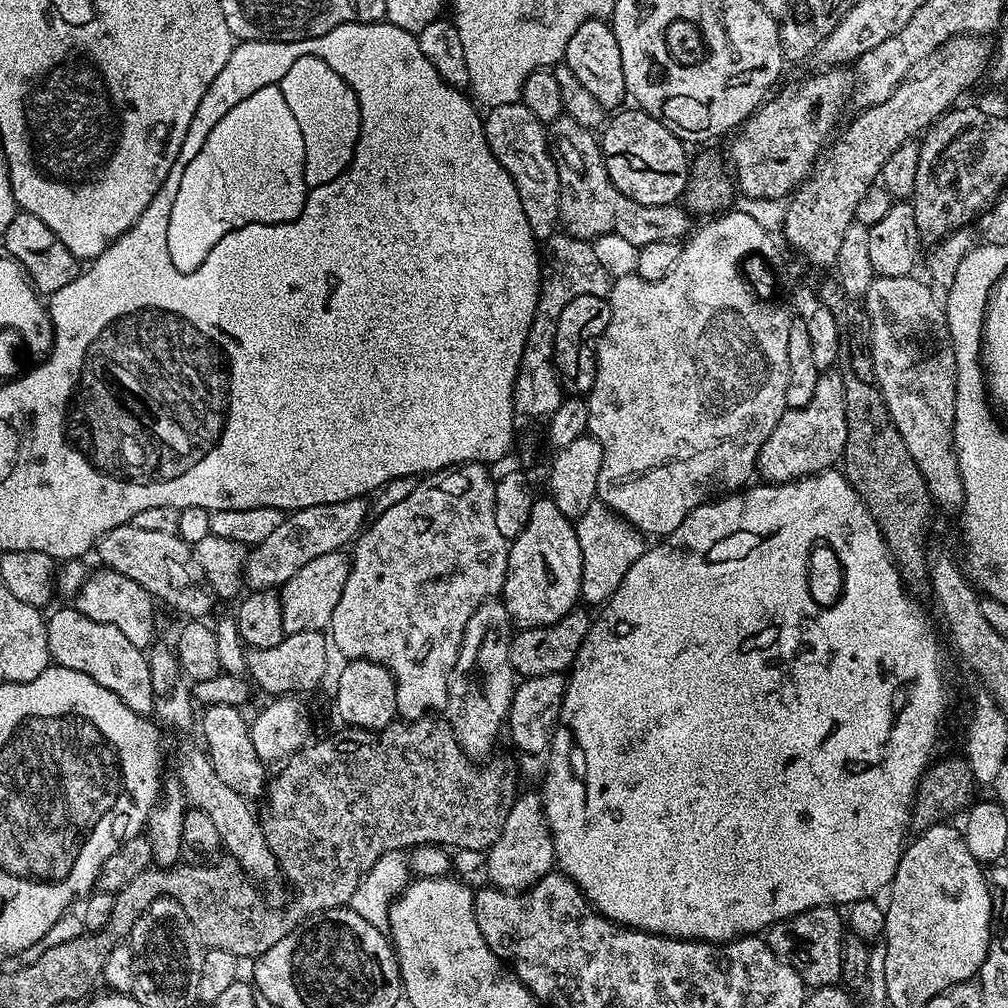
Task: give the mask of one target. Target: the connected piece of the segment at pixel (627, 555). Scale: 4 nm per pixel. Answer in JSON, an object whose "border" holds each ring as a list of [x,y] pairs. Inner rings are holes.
{"border":[[[592,504],[590,510],[576,522],[576,536],[579,548],[582,550],[583,576],[580,583],[581,599],[595,606],[607,603],[614,590],[626,576],[626,571],[645,552],[647,546],[643,533],[637,531],[632,524],[627,523],[615,511],[605,504]]]}

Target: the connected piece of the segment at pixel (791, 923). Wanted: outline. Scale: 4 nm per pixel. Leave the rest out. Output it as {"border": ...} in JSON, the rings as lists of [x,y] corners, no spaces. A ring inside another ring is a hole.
{"border":[[[821,906],[811,908],[805,912],[800,912],[797,916],[791,916],[785,920],[780,920],[766,932],[766,943],[778,959],[786,966],[790,966],[804,980],[809,989],[827,988],[841,983],[840,979],[840,947],[844,945],[846,935],[846,924],[835,907]]]}

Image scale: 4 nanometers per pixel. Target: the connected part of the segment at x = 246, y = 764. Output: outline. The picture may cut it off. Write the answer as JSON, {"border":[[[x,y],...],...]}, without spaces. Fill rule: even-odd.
{"border":[[[230,704],[209,705],[203,712],[202,732],[206,753],[216,774],[230,789],[245,798],[260,797],[265,793],[268,781],[265,763],[260,761],[249,736],[249,723],[243,718],[239,707]]]}

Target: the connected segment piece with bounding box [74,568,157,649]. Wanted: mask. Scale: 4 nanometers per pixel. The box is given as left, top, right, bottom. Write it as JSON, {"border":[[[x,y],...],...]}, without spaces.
{"border":[[[112,568],[99,570],[80,588],[74,600],[74,607],[86,618],[94,618],[94,622],[106,622],[106,626],[118,626],[134,646],[147,649],[152,644],[156,632],[156,612],[152,609],[154,598],[134,578],[126,578],[126,574],[118,574]]]}

